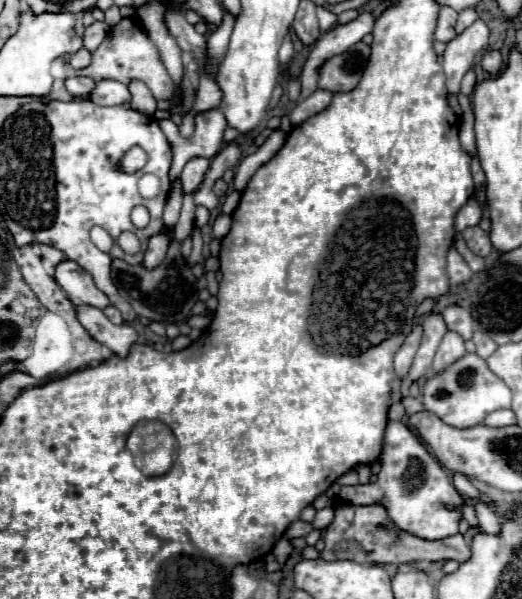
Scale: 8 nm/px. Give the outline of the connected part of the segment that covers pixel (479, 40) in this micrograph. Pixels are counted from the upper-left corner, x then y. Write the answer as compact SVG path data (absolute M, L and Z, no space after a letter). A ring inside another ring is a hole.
M477 19L471 27L467 27L461 35L447 43L443 55L443 69L447 77L447 91L449 95L459 95L459 85L467 69L471 69L477 57L485 51L489 43L489 29L487 25Z

